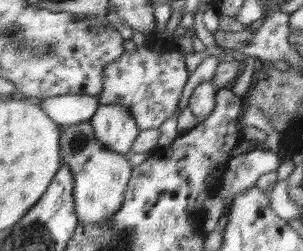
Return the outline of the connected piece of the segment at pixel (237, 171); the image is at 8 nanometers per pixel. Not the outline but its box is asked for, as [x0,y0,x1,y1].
[218,148,282,229]

